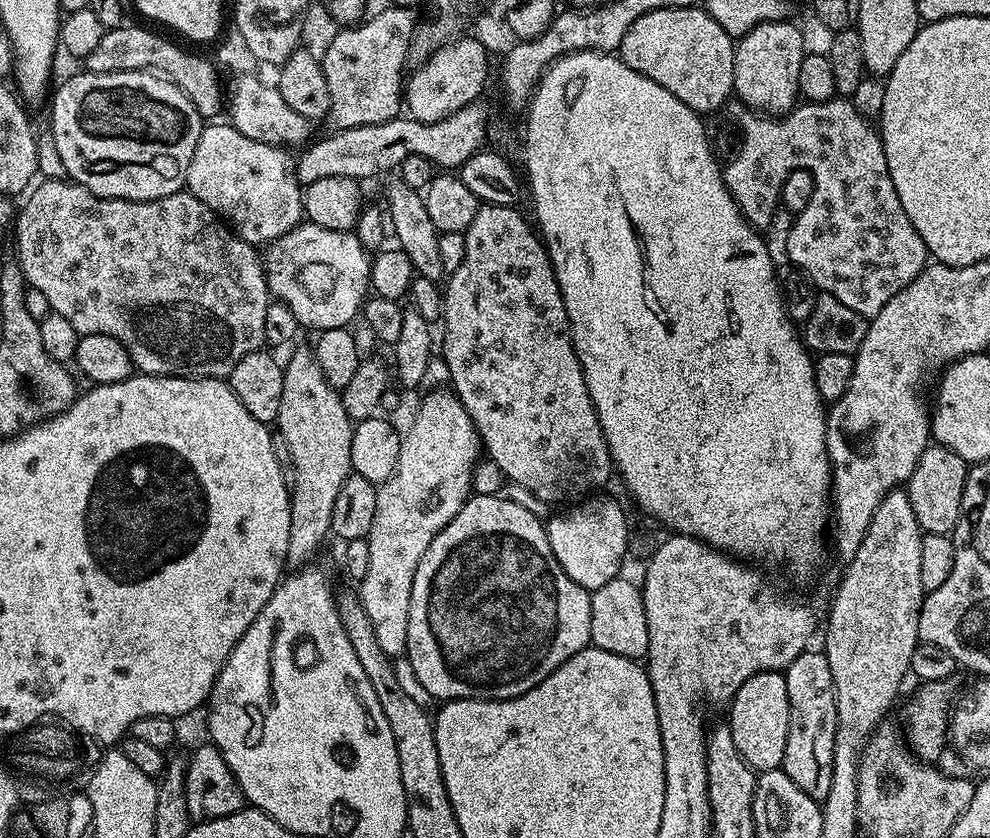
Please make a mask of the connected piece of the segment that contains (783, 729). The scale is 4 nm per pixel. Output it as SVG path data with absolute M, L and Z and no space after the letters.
M759 672L738 690L730 702L732 717L726 720L734 734L734 746L757 773L780 768L786 754L786 738L790 730L790 702L786 694L784 672Z

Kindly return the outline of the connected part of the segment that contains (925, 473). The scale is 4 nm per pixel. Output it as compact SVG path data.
M935 442L929 443L920 455L918 466L914 466L914 474L910 474L908 479L906 491L921 533L933 532L947 536L954 532L962 510L963 488L966 486L969 467L969 461Z

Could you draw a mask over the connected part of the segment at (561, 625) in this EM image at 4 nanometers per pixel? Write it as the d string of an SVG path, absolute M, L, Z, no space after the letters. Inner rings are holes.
M469 495L468 501L450 518L450 522L426 546L426 554L422 554L422 562L418 562L418 570L414 574L414 590L410 594L410 626L408 627L408 646L406 658L414 666L414 674L418 674L418 682L430 690L437 701L450 700L509 700L515 696L526 694L538 682L542 682L558 666L562 666L574 654L578 654L592 642L590 634L590 606L592 597L589 589L578 586L562 570L562 566L554 558L548 545L548 529L542 520L528 510L518 506L515 499L504 500L503 495L477 496Z

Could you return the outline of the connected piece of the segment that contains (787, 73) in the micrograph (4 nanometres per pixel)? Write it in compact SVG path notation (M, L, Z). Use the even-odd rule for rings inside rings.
M775 20L760 24L744 36L739 37L735 45L734 62L735 95L745 100L749 109L772 118L779 118L785 112L791 112L798 103L798 69L802 67L802 58L806 55L804 36L788 20Z

